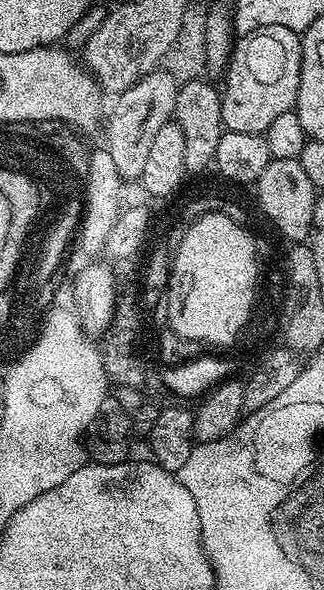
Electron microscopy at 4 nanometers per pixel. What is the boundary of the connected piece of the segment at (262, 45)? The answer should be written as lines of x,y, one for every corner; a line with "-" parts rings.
282,25
256,28
250,35
235,42
226,65
226,84
220,87
222,100
222,125
236,133
266,132
268,125
283,113
293,111
300,89
302,41
299,32

